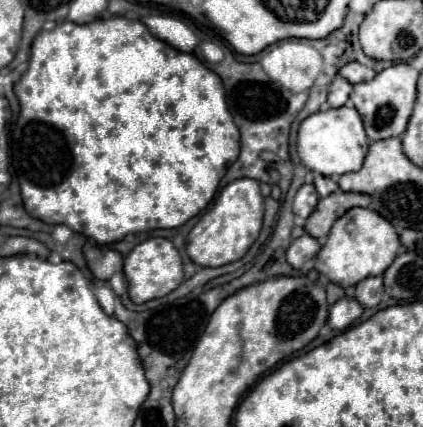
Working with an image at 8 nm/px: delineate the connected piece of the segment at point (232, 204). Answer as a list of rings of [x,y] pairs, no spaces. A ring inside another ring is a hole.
[[[235,179],[225,185],[215,199],[213,207],[201,215],[195,227],[187,235],[187,255],[193,263],[201,267],[221,267],[231,261],[241,259],[249,247],[259,237],[263,223],[263,195],[259,189],[259,181],[255,179]]]

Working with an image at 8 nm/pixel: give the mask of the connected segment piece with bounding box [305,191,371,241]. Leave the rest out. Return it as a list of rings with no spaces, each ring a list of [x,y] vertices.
[[[333,193],[325,199],[319,199],[315,211],[307,217],[305,231],[315,239],[325,239],[331,225],[349,209],[353,207],[369,207],[371,199],[369,195],[357,195],[357,193]]]

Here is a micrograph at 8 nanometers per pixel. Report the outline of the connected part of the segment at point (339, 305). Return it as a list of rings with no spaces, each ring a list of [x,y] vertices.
[[[339,299],[331,309],[327,317],[327,325],[337,331],[345,331],[351,327],[363,313],[363,307],[355,299]]]

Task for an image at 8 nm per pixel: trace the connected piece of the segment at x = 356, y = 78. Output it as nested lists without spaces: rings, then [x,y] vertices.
[[[347,63],[347,65],[339,71],[339,75],[345,77],[349,83],[355,85],[355,83],[361,83],[361,81],[369,81],[369,79],[373,79],[375,71],[369,69],[369,67],[365,67],[365,65],[361,65],[361,63]]]

